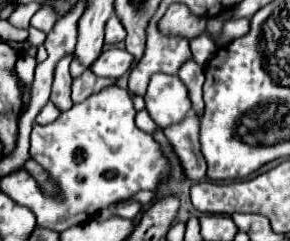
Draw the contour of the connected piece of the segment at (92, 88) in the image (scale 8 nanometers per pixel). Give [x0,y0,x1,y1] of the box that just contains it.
[72,69,116,103]

